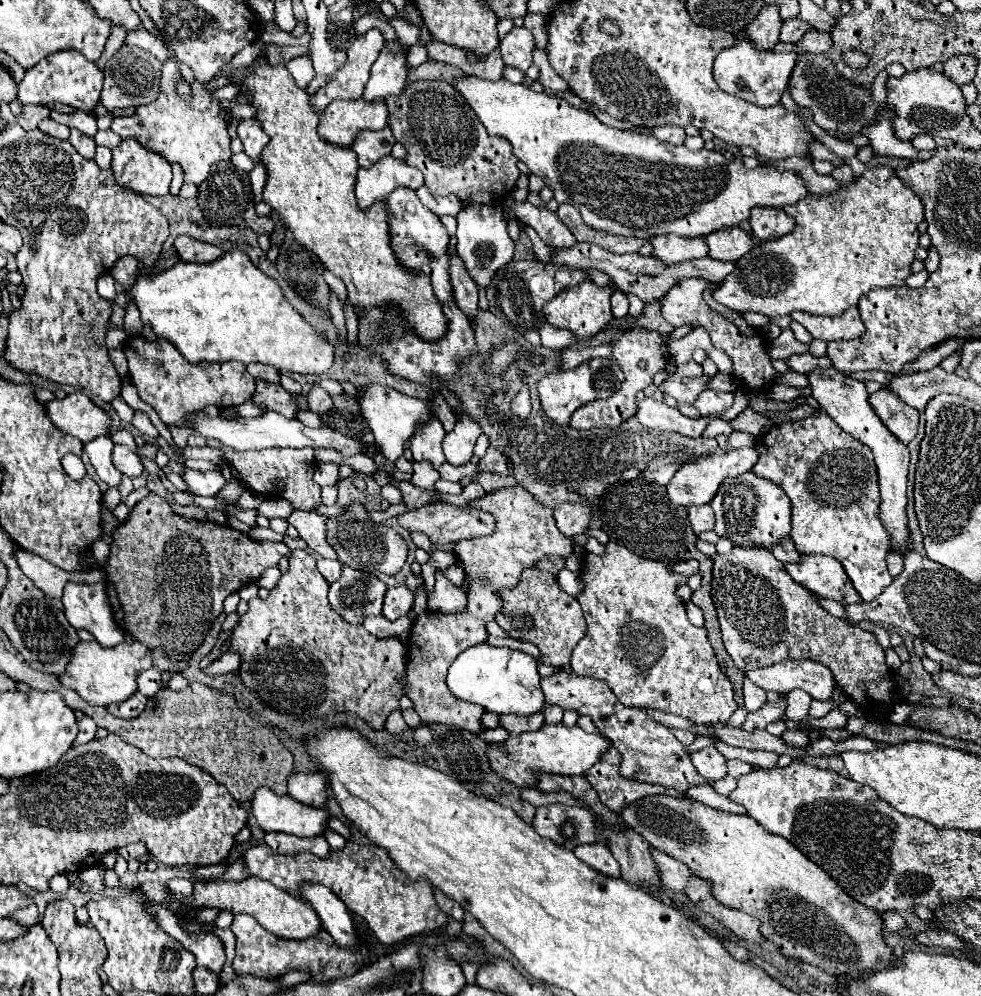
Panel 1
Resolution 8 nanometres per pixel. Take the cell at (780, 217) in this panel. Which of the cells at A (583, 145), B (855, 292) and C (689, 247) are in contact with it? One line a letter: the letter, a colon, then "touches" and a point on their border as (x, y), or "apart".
A: touches (763, 206)
B: touches (781, 235)
C: apart

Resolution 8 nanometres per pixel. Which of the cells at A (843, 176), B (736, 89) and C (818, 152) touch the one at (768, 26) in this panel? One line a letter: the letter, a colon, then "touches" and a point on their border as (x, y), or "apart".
A: apart
B: touches (755, 45)
C: apart

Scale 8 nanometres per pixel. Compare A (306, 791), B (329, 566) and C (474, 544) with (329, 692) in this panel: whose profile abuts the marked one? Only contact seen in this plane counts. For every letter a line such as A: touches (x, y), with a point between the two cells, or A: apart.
A: apart
B: touches (320, 574)
C: touches (401, 679)

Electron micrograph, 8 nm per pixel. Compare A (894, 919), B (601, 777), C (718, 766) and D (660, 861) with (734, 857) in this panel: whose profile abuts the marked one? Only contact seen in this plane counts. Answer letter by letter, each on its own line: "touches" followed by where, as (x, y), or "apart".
A: touches (883, 924)
B: touches (653, 795)
C: apart
D: touches (672, 857)

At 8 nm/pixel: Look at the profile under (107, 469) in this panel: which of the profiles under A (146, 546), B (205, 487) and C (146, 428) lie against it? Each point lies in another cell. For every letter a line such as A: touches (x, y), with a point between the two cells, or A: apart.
A: apart
B: apart
C: apart

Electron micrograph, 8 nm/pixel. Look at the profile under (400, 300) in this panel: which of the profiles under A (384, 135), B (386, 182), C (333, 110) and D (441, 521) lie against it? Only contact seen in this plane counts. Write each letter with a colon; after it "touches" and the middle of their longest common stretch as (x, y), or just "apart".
A: touches (356, 156)
B: touches (355, 195)
C: touches (326, 140)
D: apart

